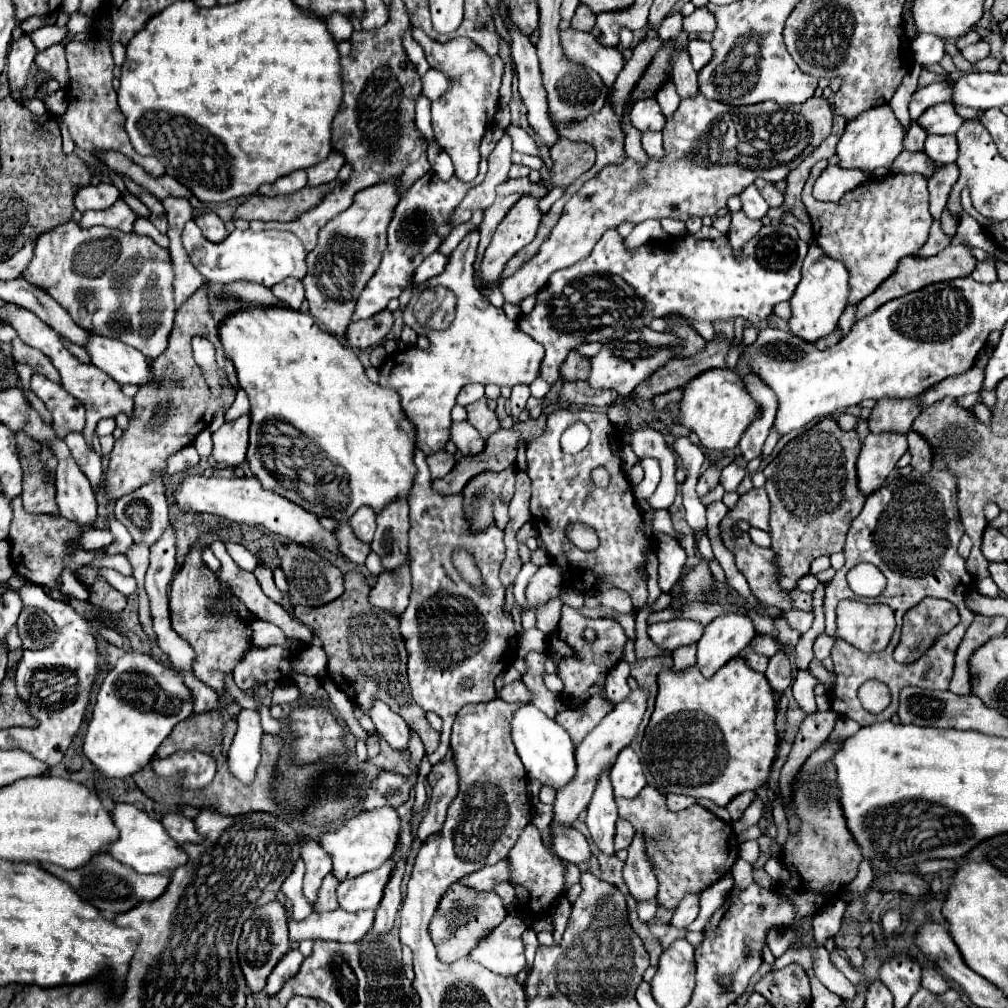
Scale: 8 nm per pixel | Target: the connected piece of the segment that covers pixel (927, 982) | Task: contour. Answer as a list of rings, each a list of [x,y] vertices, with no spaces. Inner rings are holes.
[[[923,969],[923,983],[921,983],[927,991],[939,995],[939,993],[945,993],[949,989],[945,977],[937,971],[937,969]]]

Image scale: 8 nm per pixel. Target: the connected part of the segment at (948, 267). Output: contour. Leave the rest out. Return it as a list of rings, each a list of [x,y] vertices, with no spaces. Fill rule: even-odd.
[[[951,245],[947,249],[943,249],[939,255],[935,257],[929,257],[929,259],[923,259],[923,257],[905,257],[897,271],[887,279],[883,281],[877,291],[869,297],[865,297],[859,305],[857,305],[857,315],[855,315],[855,321],[871,315],[875,309],[879,309],[883,303],[891,301],[891,299],[897,299],[897,297],[903,297],[907,293],[913,293],[913,291],[919,291],[921,287],[929,285],[929,283],[937,283],[937,281],[949,281],[949,279],[955,279],[955,277],[967,277],[973,273],[973,267],[975,267],[975,257],[973,253],[965,247],[965,245]]]

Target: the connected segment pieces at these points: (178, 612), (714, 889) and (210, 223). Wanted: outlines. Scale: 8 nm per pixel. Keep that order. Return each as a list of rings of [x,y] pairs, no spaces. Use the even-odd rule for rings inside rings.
[[[203,545],[193,547],[185,557],[185,565],[171,583],[171,593],[169,593],[171,627],[195,649],[195,659],[193,659],[195,677],[201,679],[211,689],[223,691],[225,689],[223,677],[233,671],[233,667],[251,647],[251,627],[237,613],[227,613],[227,615],[217,613],[215,605],[217,599],[221,599],[221,587],[215,575],[203,567],[201,553]]]
[[[723,877],[723,879],[719,879],[719,883],[713,883],[711,887],[707,887],[707,891],[703,891],[703,895],[701,895],[701,913],[699,913],[699,917],[695,919],[695,923],[691,923],[687,929],[689,931],[703,931],[703,925],[707,923],[707,919],[713,915],[713,911],[715,911],[715,907],[719,907],[719,905],[723,905],[723,901],[725,901],[725,897],[731,893],[731,889],[733,889],[733,877]]]
[[[201,215],[201,217],[195,219],[195,223],[199,225],[199,229],[203,231],[203,235],[211,243],[221,243],[229,235],[229,231],[227,231],[225,223],[219,219],[219,215]]]

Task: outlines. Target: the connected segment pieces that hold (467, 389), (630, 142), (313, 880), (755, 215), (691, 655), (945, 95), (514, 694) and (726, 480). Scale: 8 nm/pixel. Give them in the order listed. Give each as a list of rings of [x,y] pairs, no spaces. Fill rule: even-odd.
[[[479,383],[466,385],[457,397],[457,403],[463,407],[478,401],[485,395],[485,386]]]
[[[623,115],[623,119],[627,121],[627,123],[623,125],[625,135],[627,135],[627,139],[625,139],[627,157],[631,157],[639,167],[645,167],[647,161],[649,161],[649,157],[645,155],[645,151],[643,151],[643,147],[641,147],[641,133],[635,131],[635,127],[631,127],[631,121],[629,121],[627,115]]]
[[[305,835],[303,847],[301,847],[301,859],[307,865],[303,895],[305,895],[305,899],[309,899],[309,905],[313,907],[315,899],[317,899],[317,891],[321,887],[321,881],[331,871],[331,857],[319,847],[319,843],[315,843],[313,837]]]
[[[755,185],[751,187],[745,187],[741,193],[739,193],[739,199],[741,199],[741,211],[745,211],[751,219],[763,219],[769,205],[761,199],[759,191]]]
[[[695,645],[679,647],[673,653],[673,669],[675,671],[683,671],[683,669],[687,669],[691,665],[695,665]]]
[[[941,81],[941,83],[931,83],[927,87],[921,87],[913,93],[911,105],[909,105],[909,113],[911,119],[917,121],[919,115],[935,105],[935,103],[951,103],[951,81]]]
[[[515,681],[515,683],[505,685],[505,687],[497,693],[497,697],[503,699],[503,701],[511,701],[511,703],[515,703],[515,701],[529,703],[529,701],[531,701],[531,693],[529,693],[529,689],[523,685],[523,681]]]
[[[731,463],[721,473],[721,485],[725,487],[725,491],[737,491],[737,485],[743,481],[745,475],[747,475],[747,471],[743,467]]]

